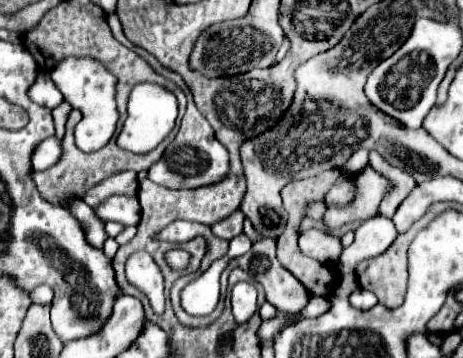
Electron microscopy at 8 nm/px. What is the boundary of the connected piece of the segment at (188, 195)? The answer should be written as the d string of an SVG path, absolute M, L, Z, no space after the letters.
M229 173L223 181L219 181L219 183L215 183L215 185L209 185L209 187L201 187L201 189L165 189L165 187L161 187L161 185L157 185L157 183L153 183L153 181L147 178L139 181L139 184L139 203L141 203L139 231L137 231L135 239L131 239L123 249L117 251L117 255L115 255L115 259L113 259L113 269L115 269L115 273L117 273L117 281L119 281L121 289L123 289L127 295L139 297L139 291L137 291L137 289L127 289L125 261L127 261L127 257L129 257L131 253L145 249L145 251L157 261L159 269L163 271L165 291L167 291L167 305L169 305L169 289L171 289L171 285L175 283L175 279L179 279L179 277L185 275L185 273L195 273L195 271L199 269L199 263L201 263L201 259L203 259L203 255L205 255L205 239L201 236L197 236L190 240L190 243L187 242L181 245L185 251L191 253L191 265L189 265L183 273L173 273L173 271L167 267L167 263L163 261L163 255L165 255L167 249L171 249L171 247L175 247L175 245L173 245L173 243L161 243L161 241L157 239L157 233L159 233L161 229L165 229L169 223L173 223L175 219L199 221L199 223L209 225L209 227L215 225L217 221L225 219L227 215L231 215L233 211L239 209L241 197L245 197L245 177L243 177L243 173Z

